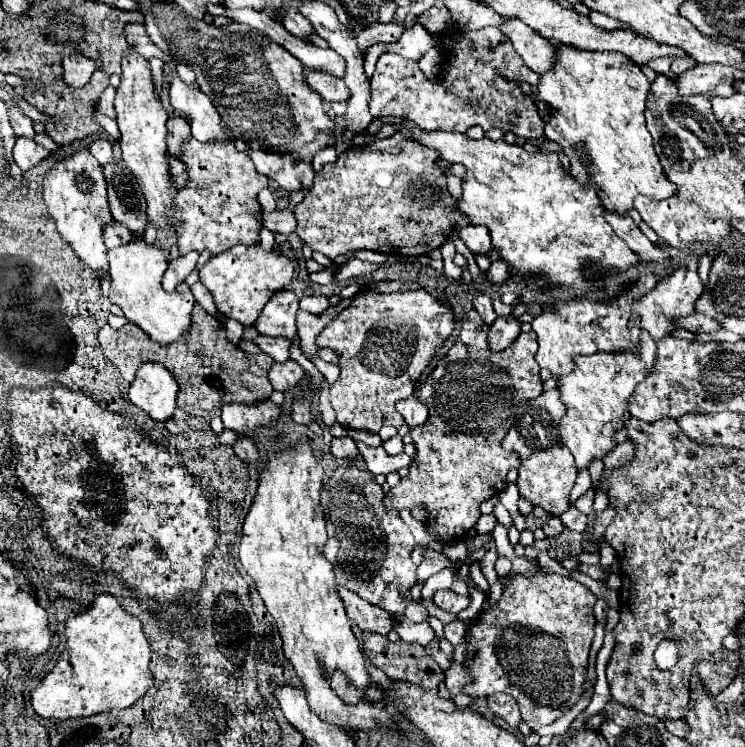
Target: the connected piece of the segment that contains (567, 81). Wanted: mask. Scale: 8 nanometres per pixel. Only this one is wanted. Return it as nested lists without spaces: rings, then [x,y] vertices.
[[[555,43],[555,63],[547,73],[539,75],[537,95],[529,91],[529,83],[521,83],[521,87],[525,95],[537,101],[545,123],[545,137],[561,145],[569,157],[571,173],[581,183],[591,183],[609,211],[627,213],[637,195],[651,199],[675,195],[675,185],[661,171],[643,119],[649,81],[639,65],[623,53],[585,51]]]

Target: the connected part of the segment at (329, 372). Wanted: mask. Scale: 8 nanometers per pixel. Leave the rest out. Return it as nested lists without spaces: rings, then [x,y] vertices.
[[[319,357],[308,359],[318,368],[319,372],[325,377],[329,386],[331,387],[339,377],[339,368],[334,364],[323,361]]]

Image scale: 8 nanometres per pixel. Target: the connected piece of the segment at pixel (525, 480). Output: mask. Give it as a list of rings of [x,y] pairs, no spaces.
[[[543,391],[539,397],[529,399],[519,409],[517,423],[507,431],[501,441],[503,449],[521,455],[521,467],[517,477],[519,493],[531,503],[543,507],[551,515],[561,515],[571,507],[569,491],[575,485],[577,467],[573,455],[559,439],[559,419],[563,415],[563,403],[559,403],[559,391]]]

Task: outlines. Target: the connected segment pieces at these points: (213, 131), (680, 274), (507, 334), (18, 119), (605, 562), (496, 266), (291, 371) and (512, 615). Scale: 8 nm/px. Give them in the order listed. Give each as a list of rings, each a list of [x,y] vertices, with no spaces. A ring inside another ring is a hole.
[[[173,75],[171,79],[171,105],[185,117],[189,117],[191,123],[191,135],[199,141],[213,141],[219,139],[229,139],[229,135],[221,127],[221,117],[209,97],[201,93],[199,85],[189,85],[179,79],[179,75]]]
[[[689,257],[683,267],[675,269],[671,275],[659,279],[649,293],[635,299],[633,309],[641,317],[639,327],[649,331],[653,339],[667,337],[671,331],[677,329],[673,319],[683,317],[683,315],[691,315],[695,311],[695,299],[699,299],[701,293],[703,293],[703,283],[701,283],[699,273],[697,273],[697,257]]]
[[[507,317],[507,323],[493,323],[489,329],[489,349],[491,351],[503,351],[507,349],[513,339],[521,333],[521,323],[515,321],[515,317]]]
[[[7,107],[9,111],[9,121],[11,121],[11,127],[15,129],[15,135],[27,135],[27,137],[35,137],[35,131],[33,131],[33,121],[23,115],[17,107]]]
[[[606,541],[599,542],[600,565],[604,568],[611,566],[617,559],[615,550]]]
[[[493,247],[489,253],[487,253],[487,257],[491,259],[491,267],[489,267],[489,277],[491,277],[491,281],[495,281],[495,283],[507,283],[509,281],[509,267],[505,265],[505,261],[503,261],[503,257],[499,255],[499,251]]]
[[[287,359],[285,363],[275,361],[269,371],[269,381],[271,381],[273,389],[279,389],[279,391],[287,391],[289,387],[297,387],[299,379],[303,379],[303,377],[305,377],[305,371],[293,359]]]
[[[517,575],[511,579],[501,579],[501,583],[505,585],[503,597],[497,605],[487,607],[467,629],[465,667],[471,671],[473,681],[463,693],[471,695],[473,699],[499,691],[509,693],[519,701],[517,705],[521,717],[531,729],[551,725],[565,711],[569,711],[583,693],[595,627],[595,595],[575,579],[561,575]]]

